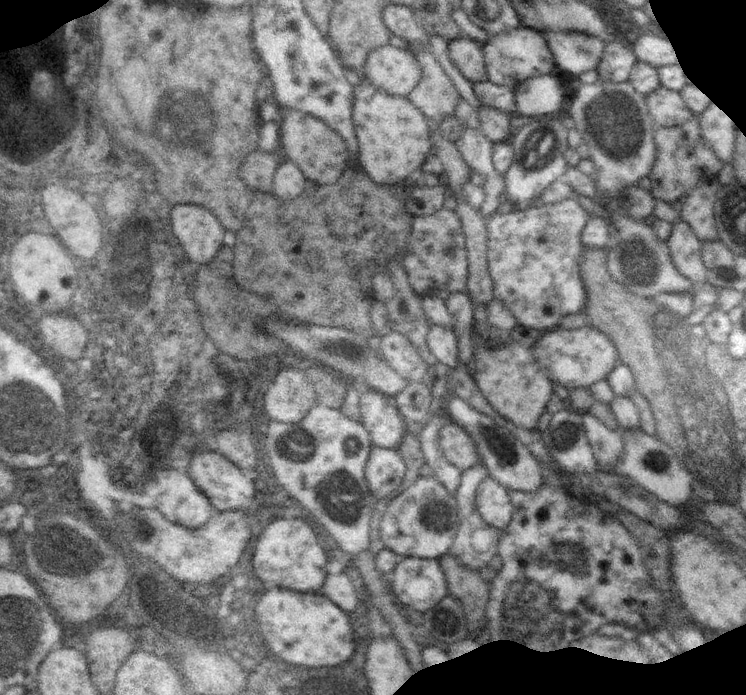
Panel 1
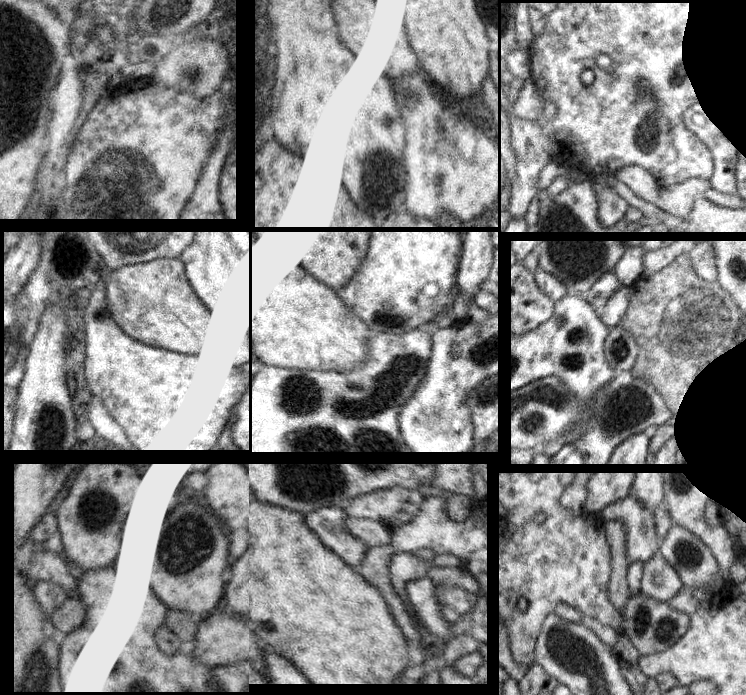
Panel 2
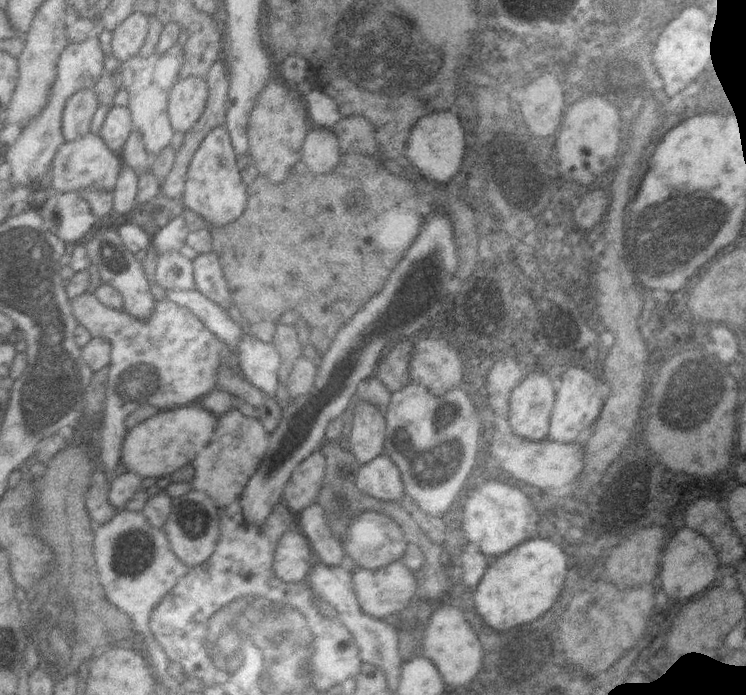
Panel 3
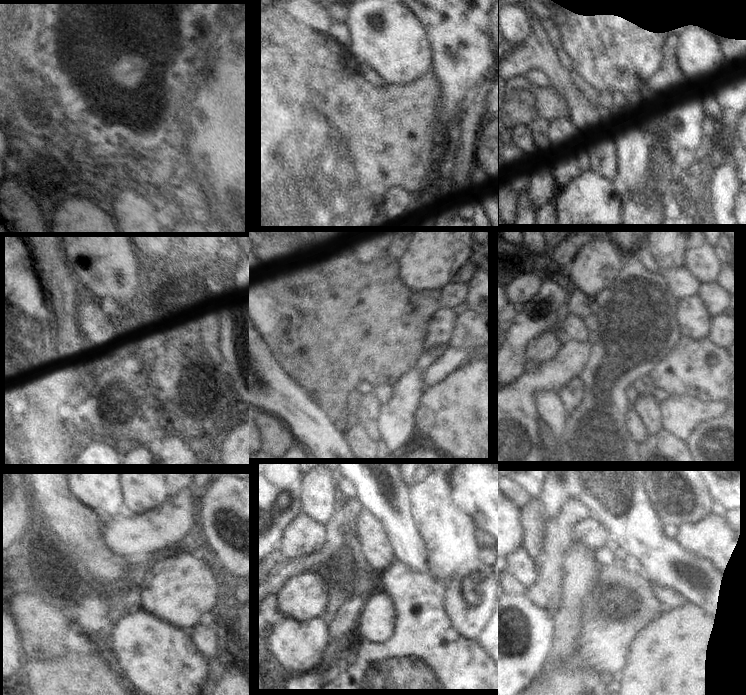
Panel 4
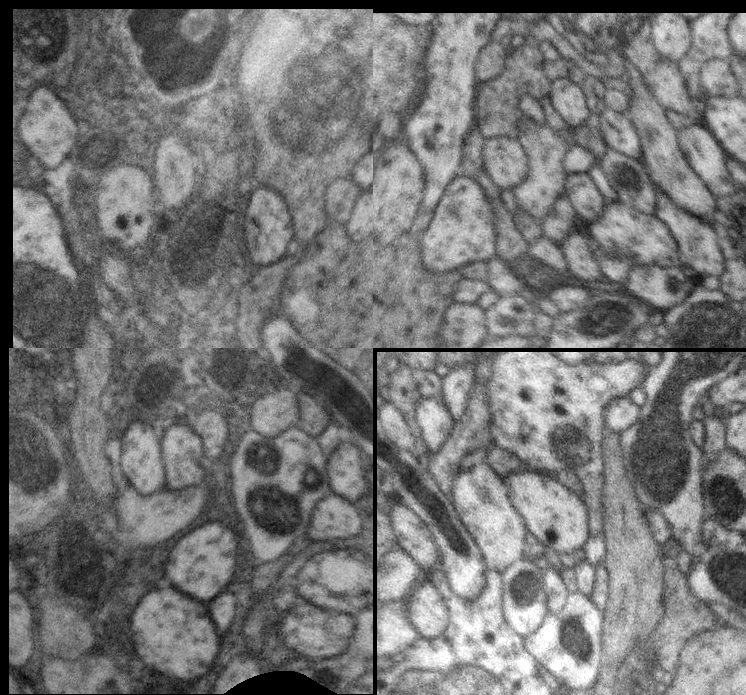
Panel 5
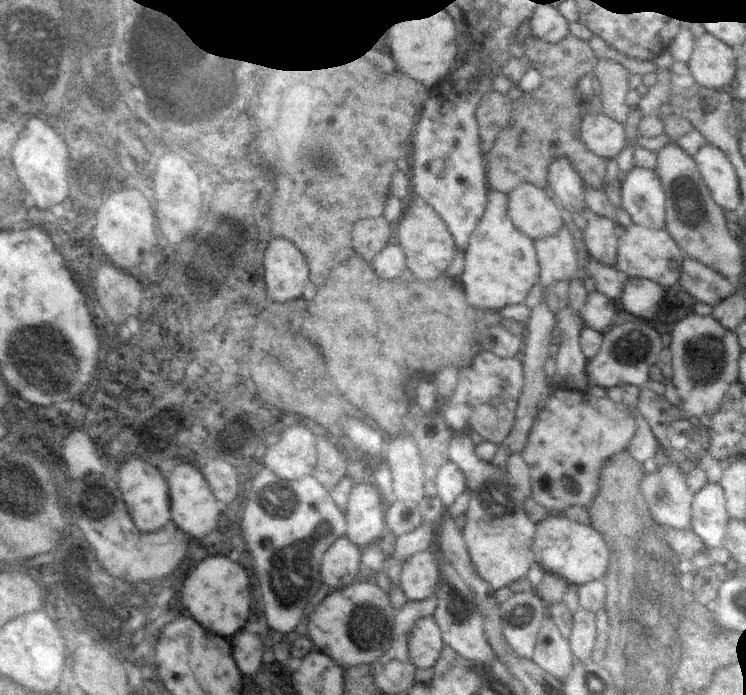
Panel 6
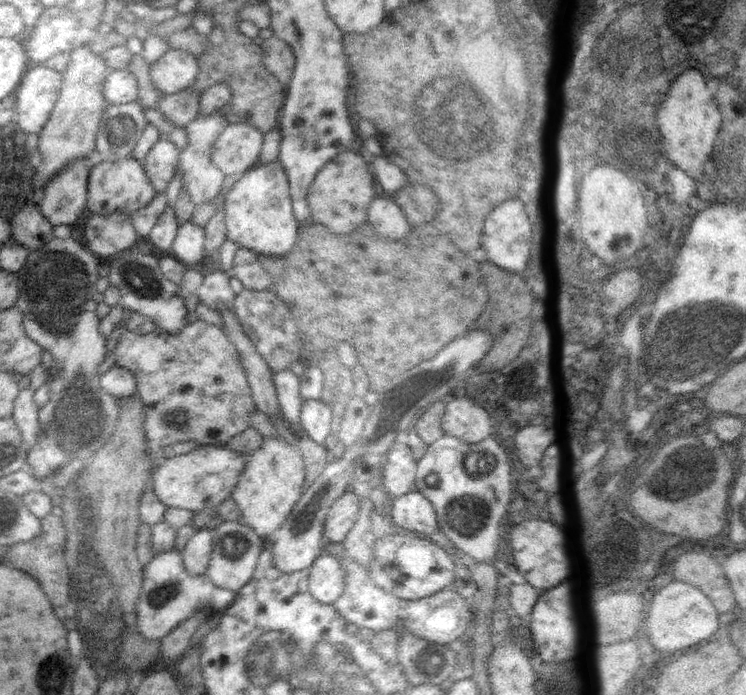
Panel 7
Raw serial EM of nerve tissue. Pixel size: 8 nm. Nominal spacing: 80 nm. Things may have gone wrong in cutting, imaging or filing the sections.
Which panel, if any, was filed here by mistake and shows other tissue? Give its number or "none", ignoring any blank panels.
2

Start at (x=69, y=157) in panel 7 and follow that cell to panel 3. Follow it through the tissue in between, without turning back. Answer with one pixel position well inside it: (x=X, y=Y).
(x=47, y=39)

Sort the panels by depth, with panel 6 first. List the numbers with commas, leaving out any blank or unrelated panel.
6, 1, 7, 5, 3, 4

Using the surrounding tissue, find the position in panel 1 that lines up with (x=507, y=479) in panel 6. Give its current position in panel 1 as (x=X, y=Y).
(x=493, y=318)

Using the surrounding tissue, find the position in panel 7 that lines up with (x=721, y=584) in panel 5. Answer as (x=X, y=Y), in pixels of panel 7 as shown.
(x=6, y=524)

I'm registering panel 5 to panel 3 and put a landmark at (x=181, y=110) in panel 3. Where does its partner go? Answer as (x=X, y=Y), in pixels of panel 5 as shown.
(x=508, y=168)

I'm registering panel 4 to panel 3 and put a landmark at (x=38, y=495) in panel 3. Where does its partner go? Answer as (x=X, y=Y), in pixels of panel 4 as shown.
(x=608, y=580)

